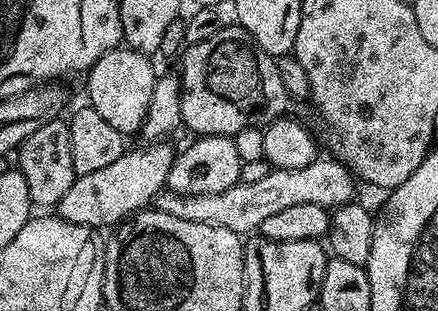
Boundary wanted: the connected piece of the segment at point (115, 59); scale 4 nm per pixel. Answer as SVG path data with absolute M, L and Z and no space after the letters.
M115 48L104 52L104 56L100 56L100 60L96 60L96 64L85 75L86 94L90 97L87 98L88 105L100 112L100 116L104 116L104 120L108 120L108 124L112 124L112 128L116 128L116 132L123 136L137 135L144 118L148 116L156 77L156 69L150 62L153 61L139 50Z

